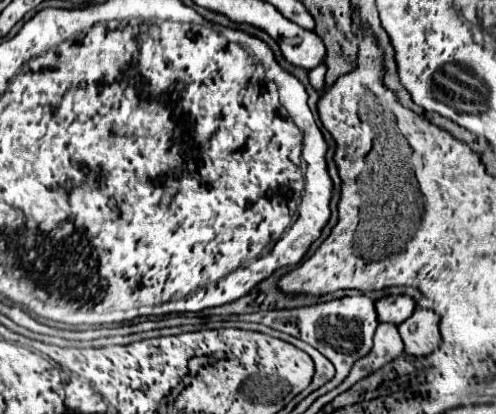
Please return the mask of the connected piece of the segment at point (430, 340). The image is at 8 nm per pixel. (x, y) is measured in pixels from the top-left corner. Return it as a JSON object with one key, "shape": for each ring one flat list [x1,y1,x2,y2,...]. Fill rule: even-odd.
{"shape":[[415,309,415,313,399,325,399,335,405,345,405,353,413,357,425,357,439,347,439,317,429,309]]}

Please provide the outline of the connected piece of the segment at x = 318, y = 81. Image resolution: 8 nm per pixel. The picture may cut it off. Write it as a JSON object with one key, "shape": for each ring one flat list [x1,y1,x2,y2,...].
{"shape":[[325,63,317,65,315,69,311,69,311,73,309,73,309,83,313,85,315,91,323,91,323,89,325,89,325,71,327,71]]}

